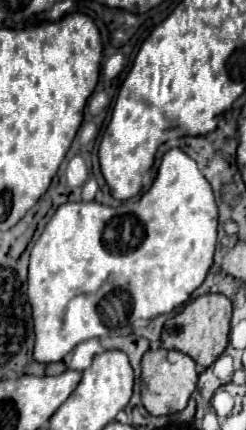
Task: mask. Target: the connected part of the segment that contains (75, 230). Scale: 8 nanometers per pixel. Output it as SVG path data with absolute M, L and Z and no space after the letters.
M170 149L162 157L162 163L158 167L156 179L152 187L138 199L138 201L128 201L120 207L106 207L96 201L80 201L80 203L64 203L56 209L52 219L46 223L42 235L32 247L28 265L28 302L32 305L32 319L34 319L34 333L36 333L36 345L33 349L33 359L38 363L52 363L52 361L62 361L64 355L68 355L80 341L92 339L92 337L102 337L108 335L120 327L130 325L134 319L154 319L158 315L170 313L172 309L184 305L192 291L198 289L212 267L212 257L216 249L216 229L218 229L218 209L214 201L212 187L208 185L206 177L200 173L198 165L194 159L190 159L184 151L180 149Z

